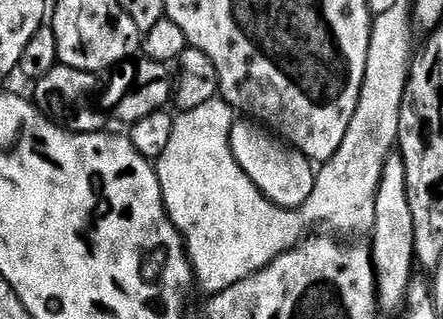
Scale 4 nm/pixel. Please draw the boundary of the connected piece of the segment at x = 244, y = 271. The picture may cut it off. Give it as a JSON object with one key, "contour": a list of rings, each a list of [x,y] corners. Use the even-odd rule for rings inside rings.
{"contour":[[[222,97],[205,101],[197,109],[174,116],[173,137],[165,153],[157,160],[159,184],[163,194],[163,208],[173,225],[181,233],[183,243],[187,246],[187,256],[195,271],[195,282],[207,293],[224,291],[237,281],[245,281],[253,273],[265,269],[282,251],[293,249],[308,234],[307,219],[304,212],[290,207],[279,207],[269,201],[249,181],[249,177],[237,165],[231,148],[231,126],[237,122],[236,112]]]}

